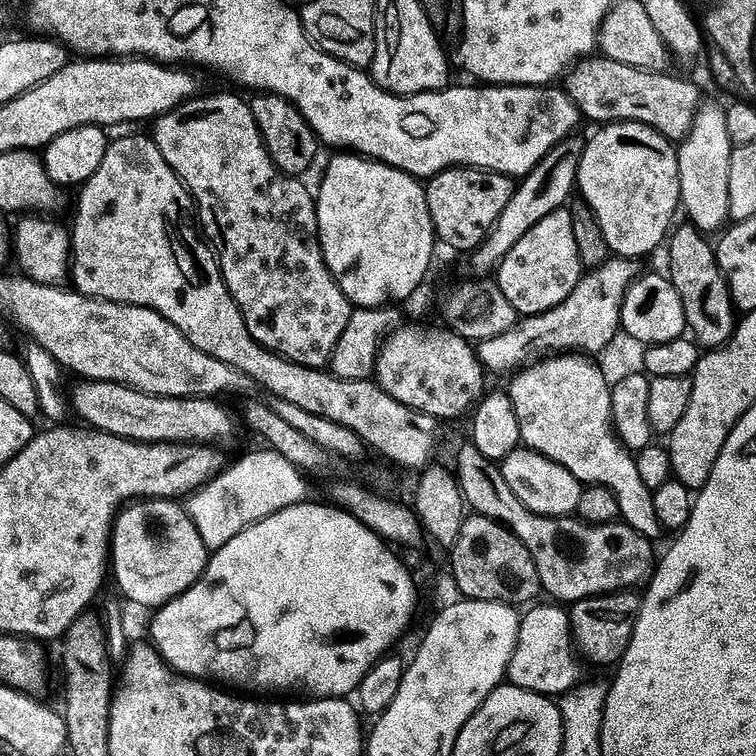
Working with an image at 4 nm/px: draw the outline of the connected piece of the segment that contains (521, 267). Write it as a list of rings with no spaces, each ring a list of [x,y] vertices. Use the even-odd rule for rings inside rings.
[[[563,208],[547,215],[538,225],[526,233],[522,240],[510,250],[510,254],[501,260],[497,270],[498,281],[496,286],[512,306],[517,315],[527,318],[540,316],[557,308],[577,288],[578,282],[584,275],[581,258],[578,257],[578,244],[574,237],[573,216],[569,209]]]

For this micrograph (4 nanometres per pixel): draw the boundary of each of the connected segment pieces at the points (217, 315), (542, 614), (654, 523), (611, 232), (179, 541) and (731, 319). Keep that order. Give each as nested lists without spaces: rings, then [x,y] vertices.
[[[147,135],[144,136],[124,136],[121,140],[113,139],[109,143],[105,158],[103,158],[97,172],[79,189],[80,197],[76,200],[76,217],[73,218],[72,224],[70,223],[72,238],[71,287],[95,300],[105,300],[115,304],[133,304],[139,308],[149,308],[162,314],[162,318],[169,320],[191,344],[198,346],[198,350],[210,354],[210,358],[218,358],[218,362],[226,362],[226,366],[234,366],[234,370],[245,372],[246,362],[252,360],[254,356],[260,360],[275,358],[276,353],[266,350],[261,344],[254,342],[250,330],[246,330],[244,315],[238,310],[230,290],[224,285],[224,279],[220,277],[220,264],[216,261],[216,254],[212,251],[208,241],[202,238],[194,223],[194,205],[188,194],[188,189],[174,174],[174,170],[170,170],[166,158],[162,158],[162,150],[158,150],[155,140]]]
[[[547,603],[531,607],[521,617],[518,645],[508,664],[506,678],[513,687],[556,698],[571,692],[583,676],[579,664],[574,662],[571,615],[561,605]]]
[[[560,354],[555,358],[548,358],[548,368],[536,367],[536,372],[532,372],[529,367],[525,367],[511,377],[513,380],[510,395],[514,410],[518,414],[523,447],[531,448],[532,451],[550,458],[558,466],[564,466],[585,486],[610,490],[620,507],[619,519],[638,530],[638,534],[642,534],[647,540],[659,541],[662,527],[654,510],[653,492],[644,485],[642,477],[638,474],[635,455],[616,437],[612,426],[610,380],[608,384],[607,378],[600,373],[599,366],[591,364],[588,360],[591,359],[580,354]]]
[[[618,123],[610,124],[596,130],[596,134],[585,143],[583,156],[579,162],[579,174],[577,176],[577,189],[581,199],[590,206],[595,218],[602,228],[603,237],[606,238],[609,251],[619,259],[642,260],[642,257],[652,253],[659,245],[665,243],[672,225],[670,226],[674,214],[681,207],[681,176],[678,174],[677,147],[673,141],[665,138],[664,135],[658,134],[657,131],[651,130],[650,127],[642,126],[641,123]]]
[[[176,500],[132,502],[116,517],[110,545],[110,569],[128,600],[155,610],[186,594],[208,569],[210,550],[198,534],[188,509]]]
[[[684,222],[680,229],[677,230],[676,228],[671,233],[670,239],[666,244],[666,249],[668,248],[667,275],[682,298],[682,306],[688,319],[688,328],[691,335],[694,337],[697,345],[704,350],[721,348],[735,334],[738,323],[738,312],[734,307],[734,293],[728,287],[728,282],[718,266],[715,247],[711,243],[708,245],[708,240],[709,237],[701,232],[699,228],[696,228],[690,222]]]

